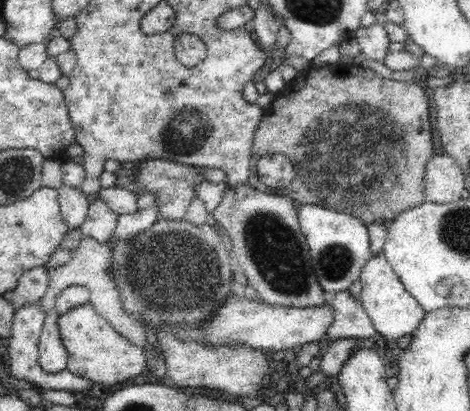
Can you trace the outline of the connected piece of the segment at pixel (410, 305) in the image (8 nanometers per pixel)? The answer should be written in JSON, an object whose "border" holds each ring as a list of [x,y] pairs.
{"border":[[[384,253],[373,255],[365,263],[360,274],[360,282],[362,286],[360,303],[369,315],[376,332],[385,340],[396,342],[399,338],[412,334],[419,326],[425,312],[407,292],[392,266],[386,261]]]}

